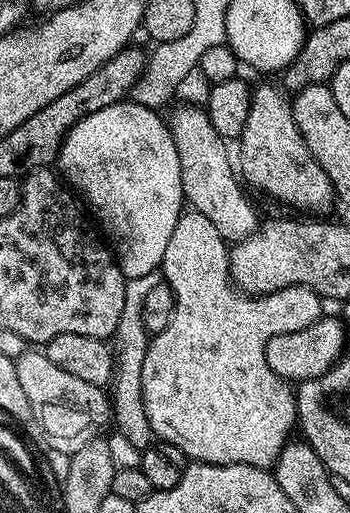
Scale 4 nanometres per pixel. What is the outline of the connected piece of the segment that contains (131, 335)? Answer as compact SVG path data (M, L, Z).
M157 273L143 275L139 279L128 279L125 283L125 306L123 307L123 319L119 321L119 327L115 334L115 386L117 391L112 394L112 402L115 404L116 420L121 420L121 433L137 448L144 451L154 444L153 428L145 414L145 399L141 391L143 383L143 371L141 365L145 361L145 354L149 352L151 334L144 325L145 297L159 283Z

